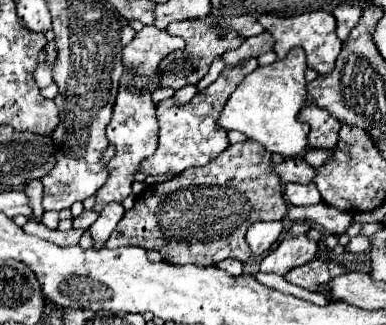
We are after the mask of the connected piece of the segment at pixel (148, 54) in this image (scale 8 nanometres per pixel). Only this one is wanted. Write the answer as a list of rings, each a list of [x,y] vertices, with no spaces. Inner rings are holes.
[[[145,25],[135,39],[125,47],[123,65],[133,67],[137,71],[137,79],[133,79],[133,87],[141,87],[141,91],[153,91],[159,87],[157,65],[159,61],[173,49],[185,47],[185,39],[171,37],[167,31],[157,29],[155,25]]]

